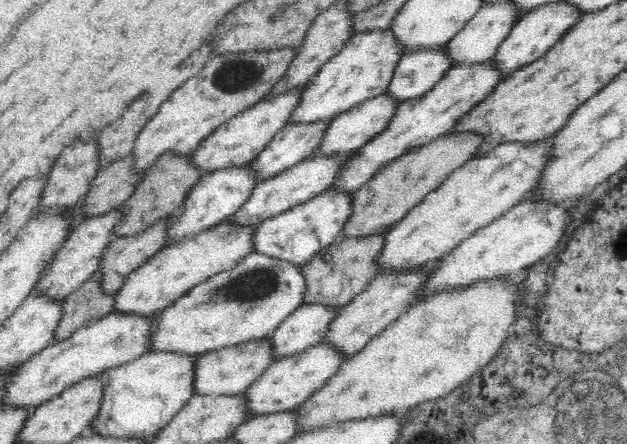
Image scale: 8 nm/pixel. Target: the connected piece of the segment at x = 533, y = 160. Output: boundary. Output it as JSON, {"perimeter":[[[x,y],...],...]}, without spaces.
{"perimeter":[[[550,139],[528,143],[528,146],[508,142],[495,147],[487,154],[468,160],[464,166],[448,175],[448,178],[444,179],[436,189],[428,192],[424,199],[412,207],[400,221],[388,227],[383,234],[382,247],[373,259],[377,275],[400,275],[420,271],[426,263],[437,262],[443,255],[458,247],[464,239],[468,239],[475,231],[504,215],[520,201],[524,201],[525,196],[528,195],[544,169],[543,163],[550,146]]]}

